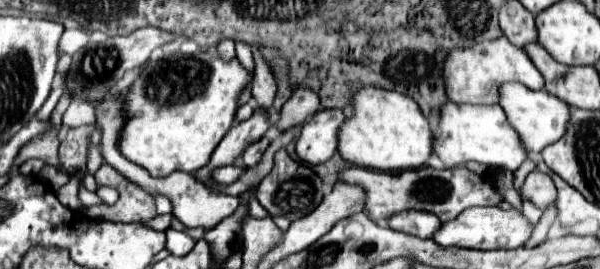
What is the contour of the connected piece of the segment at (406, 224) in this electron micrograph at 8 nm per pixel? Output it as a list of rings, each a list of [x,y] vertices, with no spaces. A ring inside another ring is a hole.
[[[411,212],[411,214],[397,214],[395,218],[387,220],[387,226],[391,230],[399,230],[417,238],[433,238],[433,234],[441,228],[439,218],[435,214],[423,214],[423,212]]]

